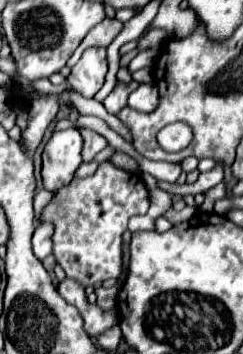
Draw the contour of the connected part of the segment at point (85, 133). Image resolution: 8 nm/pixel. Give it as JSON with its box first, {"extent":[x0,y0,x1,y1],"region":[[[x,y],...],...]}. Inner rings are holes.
{"extent":[78,128,108,162],"region":[[[78,128],[82,138],[84,138],[84,150],[82,150],[82,156],[84,156],[84,162],[90,162],[100,150],[104,150],[108,146],[106,138],[96,134],[94,130],[88,130],[88,128]]]}

